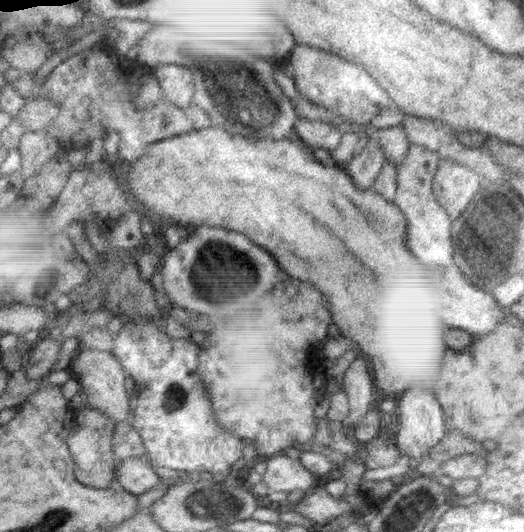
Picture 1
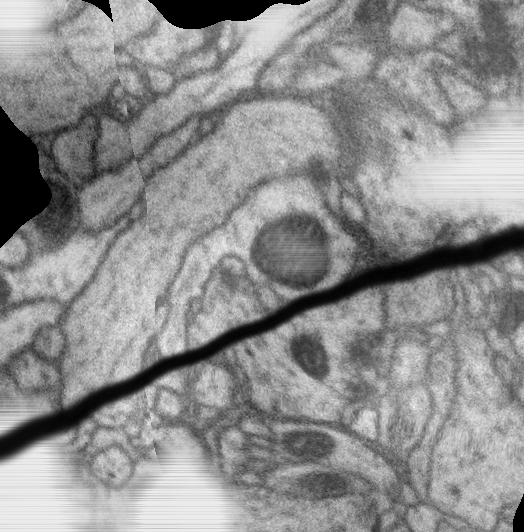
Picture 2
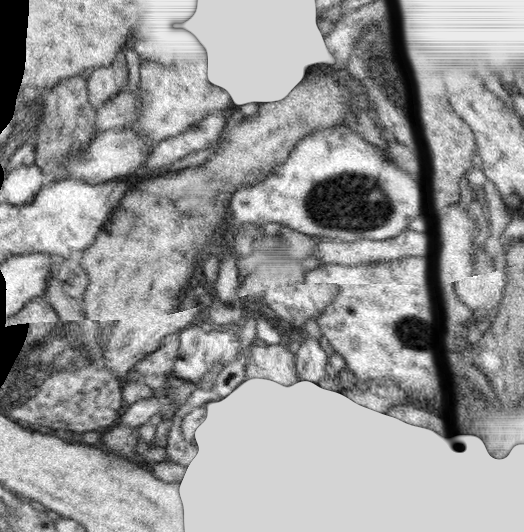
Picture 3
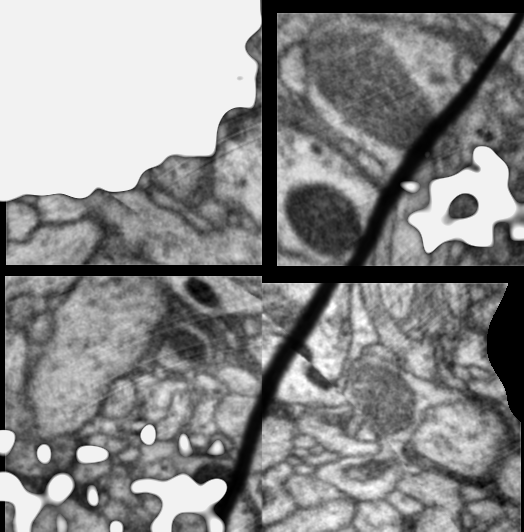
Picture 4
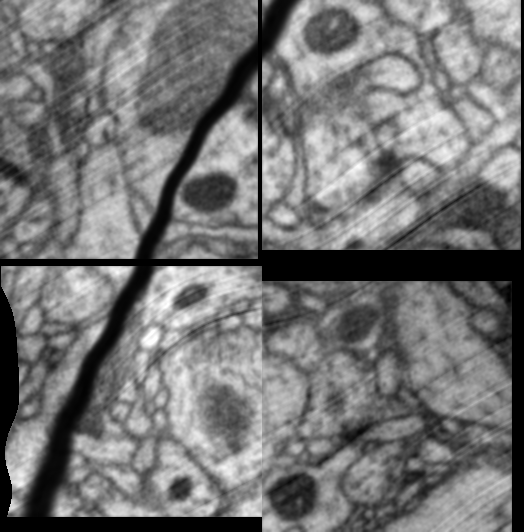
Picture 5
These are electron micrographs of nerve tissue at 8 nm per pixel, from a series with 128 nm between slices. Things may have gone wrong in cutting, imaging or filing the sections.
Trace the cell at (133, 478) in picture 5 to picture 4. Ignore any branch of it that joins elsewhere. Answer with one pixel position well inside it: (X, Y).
(305, 523)

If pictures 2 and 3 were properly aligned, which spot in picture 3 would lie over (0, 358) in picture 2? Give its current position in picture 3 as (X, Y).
(33, 296)

